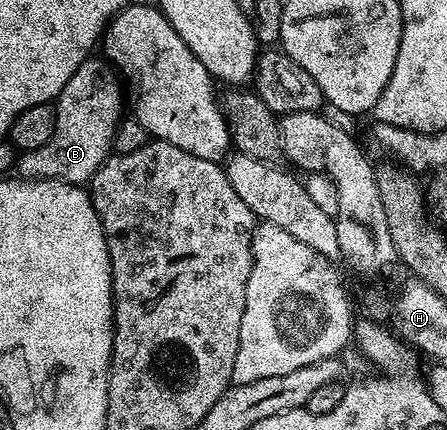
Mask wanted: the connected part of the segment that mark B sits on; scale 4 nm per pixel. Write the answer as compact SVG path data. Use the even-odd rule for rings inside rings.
M88 59L73 71L73 79L55 98L55 130L45 147L37 147L17 157L17 173L23 179L67 181L70 185L86 186L91 177L112 156L115 129L123 113L124 86L103 70L102 60Z

